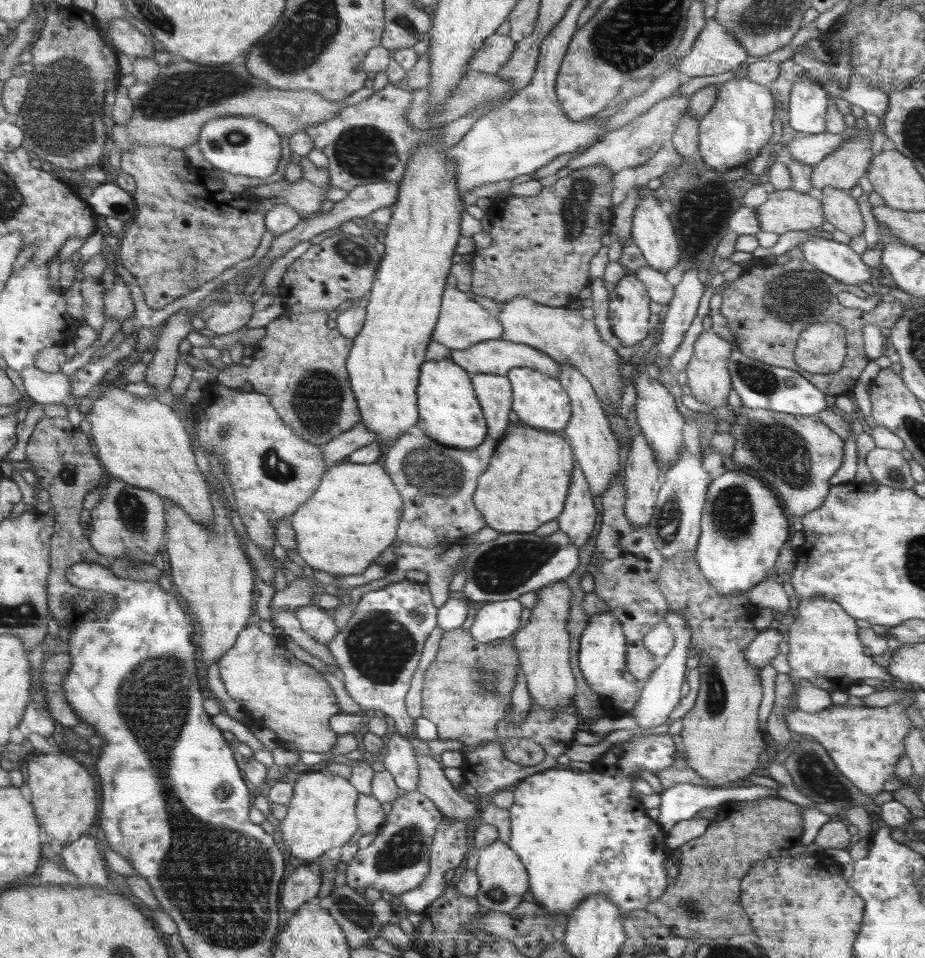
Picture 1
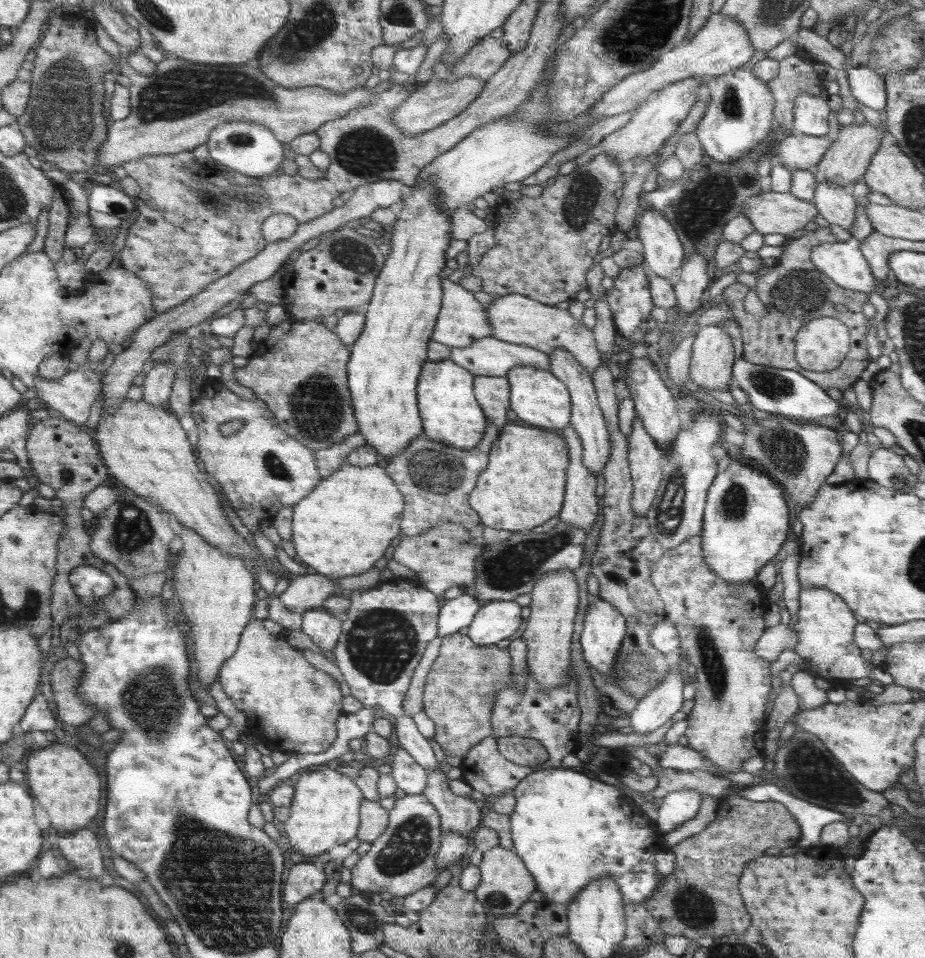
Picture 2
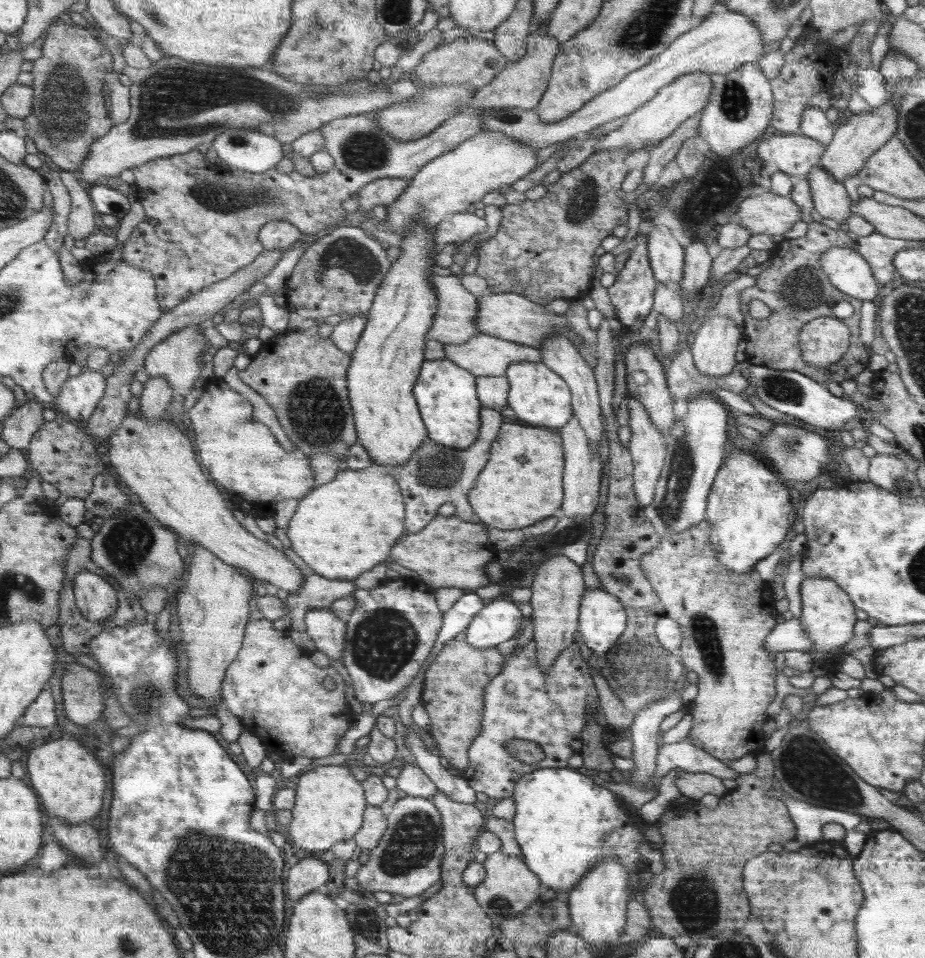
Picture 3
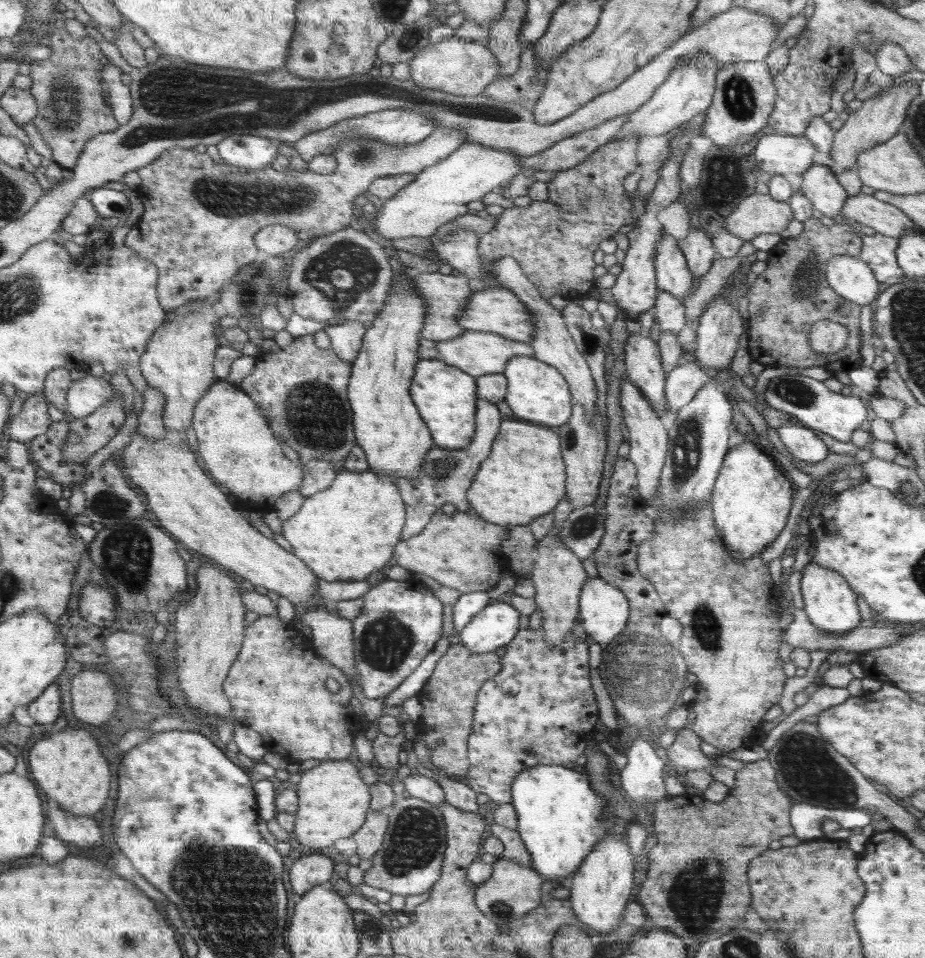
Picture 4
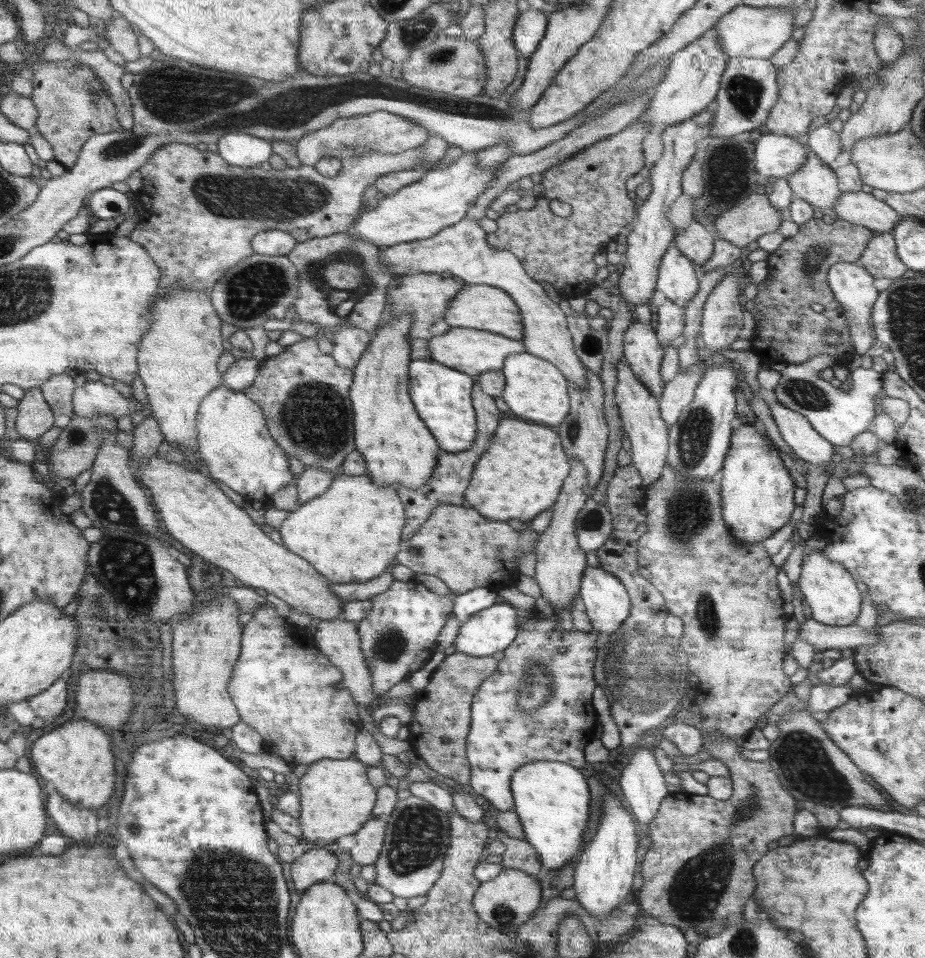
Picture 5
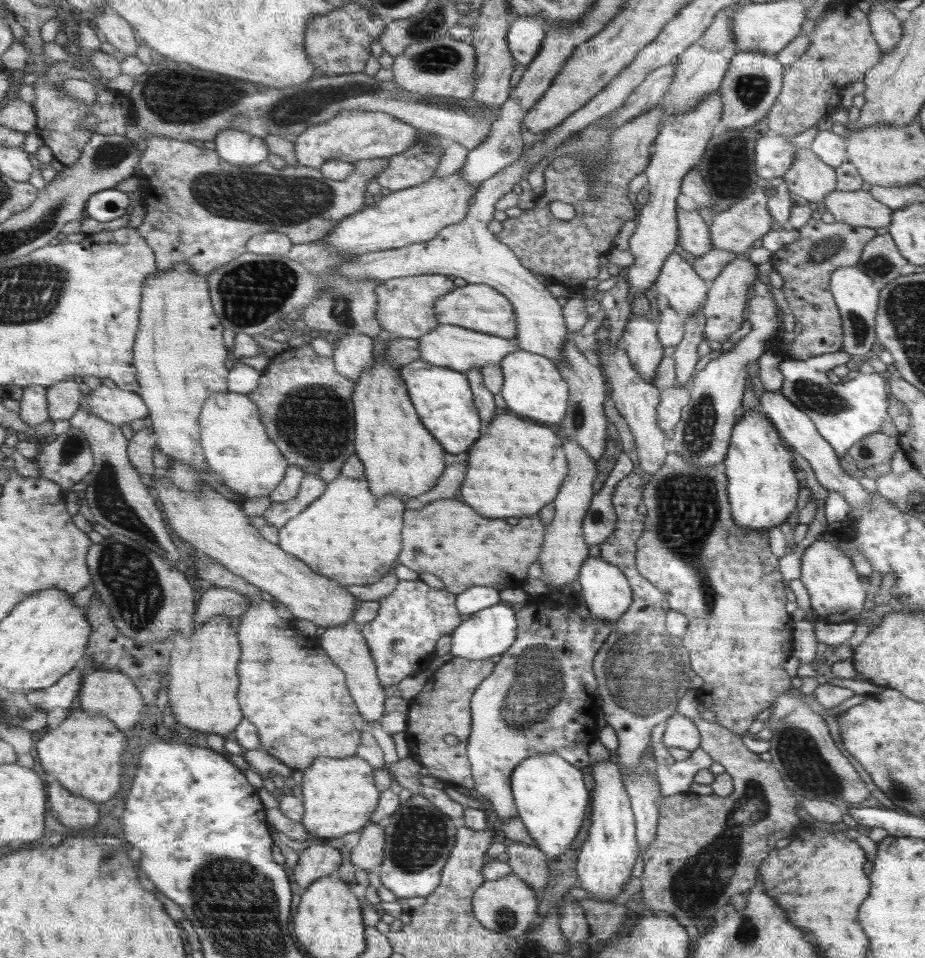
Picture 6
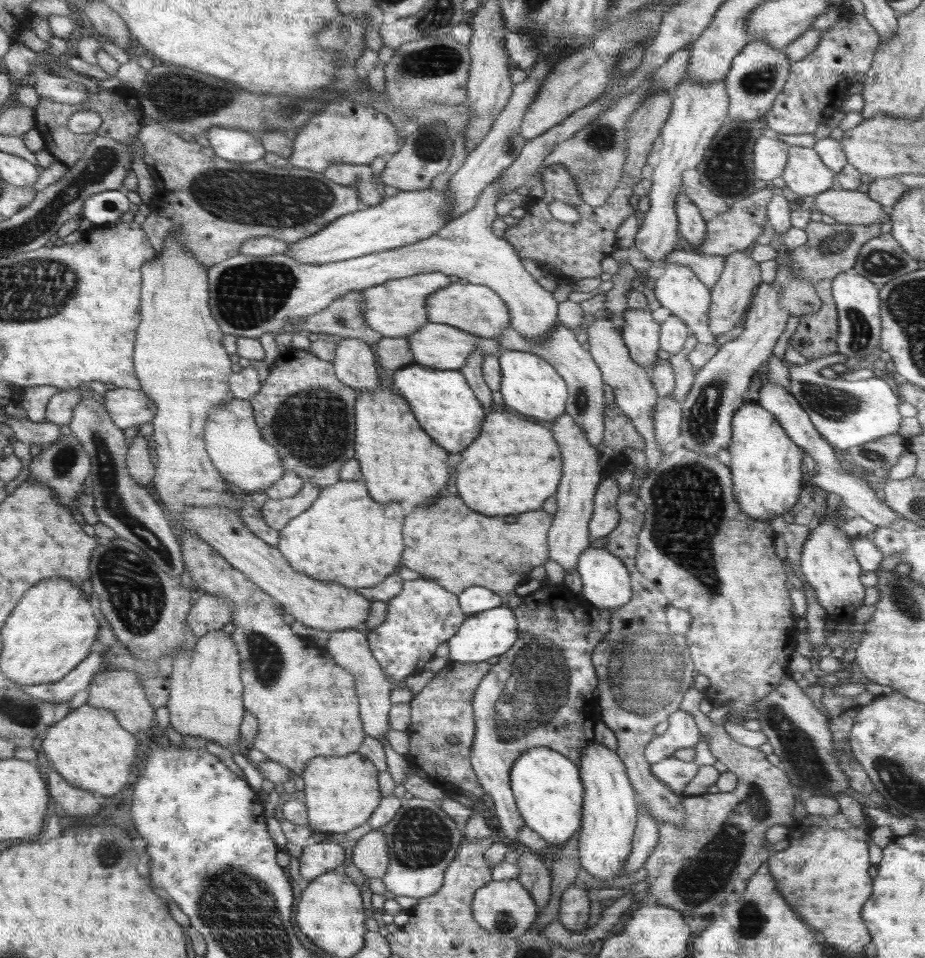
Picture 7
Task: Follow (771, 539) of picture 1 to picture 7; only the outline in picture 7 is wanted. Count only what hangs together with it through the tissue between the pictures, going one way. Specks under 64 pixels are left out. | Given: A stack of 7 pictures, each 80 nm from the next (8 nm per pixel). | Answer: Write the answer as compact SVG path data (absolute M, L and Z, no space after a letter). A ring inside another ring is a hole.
M744 401L734 413L732 422L732 436L728 446L732 458L729 469L733 476L732 494L736 503L748 516L757 521L771 522L775 516L783 515L790 509L796 510L799 506L800 492L805 485L802 480L804 451L790 440L778 419L758 402Z

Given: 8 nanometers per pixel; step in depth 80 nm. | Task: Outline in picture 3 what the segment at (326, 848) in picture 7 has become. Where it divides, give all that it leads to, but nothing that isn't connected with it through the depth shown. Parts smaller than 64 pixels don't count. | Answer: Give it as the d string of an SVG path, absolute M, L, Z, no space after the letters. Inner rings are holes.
M309 857L298 860L288 870L286 888L290 898L300 900L306 894L314 892L318 886L328 882L328 864L321 859Z

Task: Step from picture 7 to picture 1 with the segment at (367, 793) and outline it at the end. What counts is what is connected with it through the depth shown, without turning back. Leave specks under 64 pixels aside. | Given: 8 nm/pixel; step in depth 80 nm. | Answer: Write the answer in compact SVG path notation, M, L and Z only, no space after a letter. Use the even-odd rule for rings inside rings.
M312 770L300 774L294 781L294 796L287 806L288 812L277 822L288 854L312 862L326 850L346 844L358 830L355 810L359 797L357 787L342 775Z

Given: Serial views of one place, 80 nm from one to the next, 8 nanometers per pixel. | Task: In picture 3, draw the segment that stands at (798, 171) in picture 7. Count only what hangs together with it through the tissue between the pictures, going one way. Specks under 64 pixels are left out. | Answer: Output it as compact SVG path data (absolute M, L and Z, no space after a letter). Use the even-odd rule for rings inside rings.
M816 166L806 176L809 180L813 207L824 219L832 219L842 224L850 218L853 200L842 182Z

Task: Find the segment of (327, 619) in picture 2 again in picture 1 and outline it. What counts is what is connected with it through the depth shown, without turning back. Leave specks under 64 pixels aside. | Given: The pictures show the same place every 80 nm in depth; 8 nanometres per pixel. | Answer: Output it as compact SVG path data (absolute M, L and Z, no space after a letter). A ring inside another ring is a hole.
M316 605L301 606L294 610L302 630L320 644L328 644L339 633L331 612Z

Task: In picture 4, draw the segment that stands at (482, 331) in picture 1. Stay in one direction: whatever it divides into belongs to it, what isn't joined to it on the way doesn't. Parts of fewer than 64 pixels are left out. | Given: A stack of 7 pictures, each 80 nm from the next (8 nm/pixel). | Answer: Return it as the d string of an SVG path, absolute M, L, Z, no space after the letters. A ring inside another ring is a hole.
M439 271L433 274L419 274L414 277L414 283L417 284L418 295L422 295L422 299L428 302L428 316L421 333L423 338L437 342L465 333L465 327L458 324L458 316L468 308L470 300L473 299L473 293L468 286L468 278L464 274L444 276Z

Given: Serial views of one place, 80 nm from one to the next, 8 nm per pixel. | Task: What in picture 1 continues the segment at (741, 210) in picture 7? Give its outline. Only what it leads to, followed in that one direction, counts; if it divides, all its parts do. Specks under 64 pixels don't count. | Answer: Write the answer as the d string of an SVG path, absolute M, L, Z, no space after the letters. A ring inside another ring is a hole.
M791 188L768 193L766 202L756 208L760 229L782 235L790 231L819 230L826 222L816 193L802 194Z

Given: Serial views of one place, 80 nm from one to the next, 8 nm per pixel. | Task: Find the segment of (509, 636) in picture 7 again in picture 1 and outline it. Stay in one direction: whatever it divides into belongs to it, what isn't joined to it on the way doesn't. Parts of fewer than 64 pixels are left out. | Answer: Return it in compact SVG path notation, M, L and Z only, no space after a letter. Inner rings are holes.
M518 599L478 605L469 633L478 642L506 641L506 636L520 628L520 612L522 603Z

